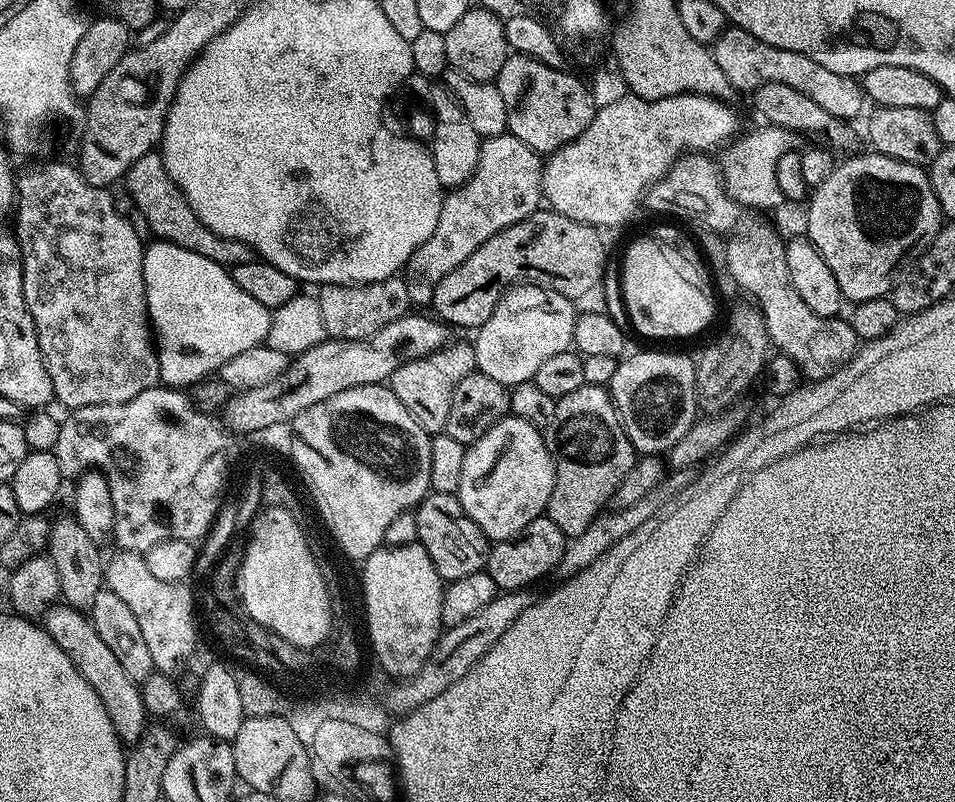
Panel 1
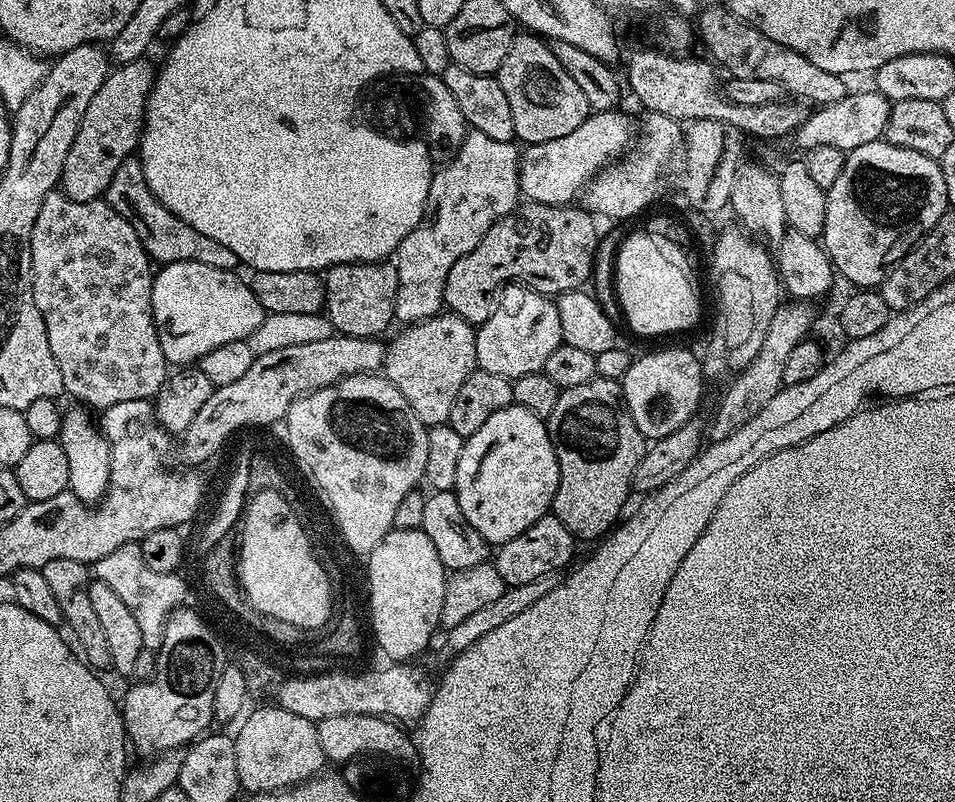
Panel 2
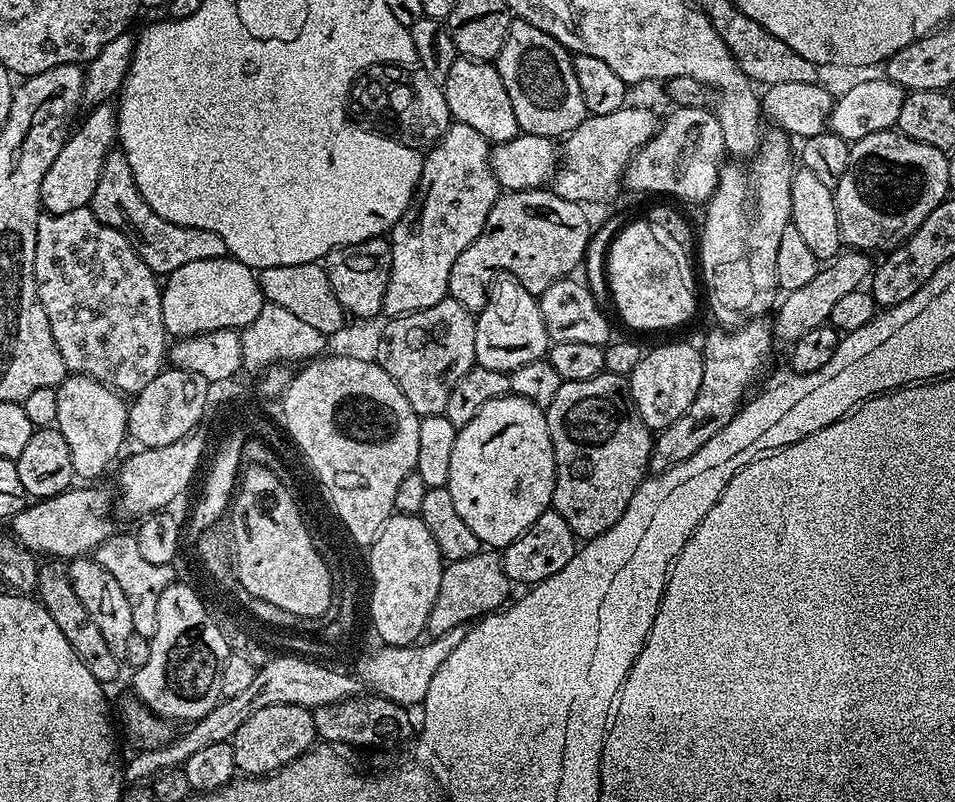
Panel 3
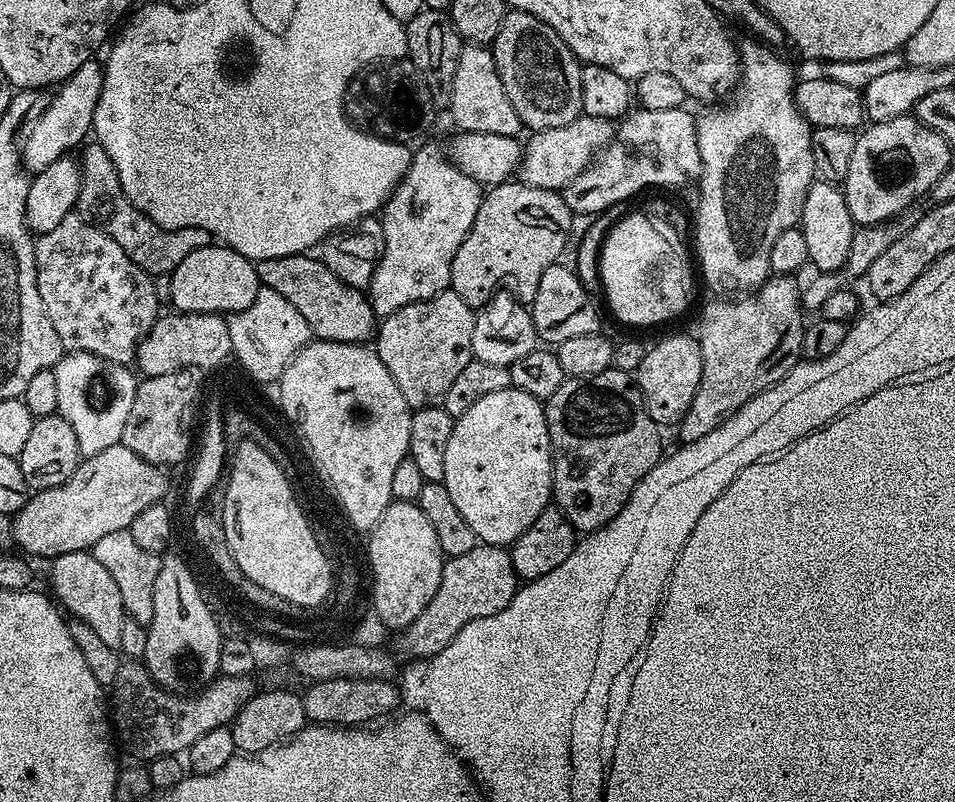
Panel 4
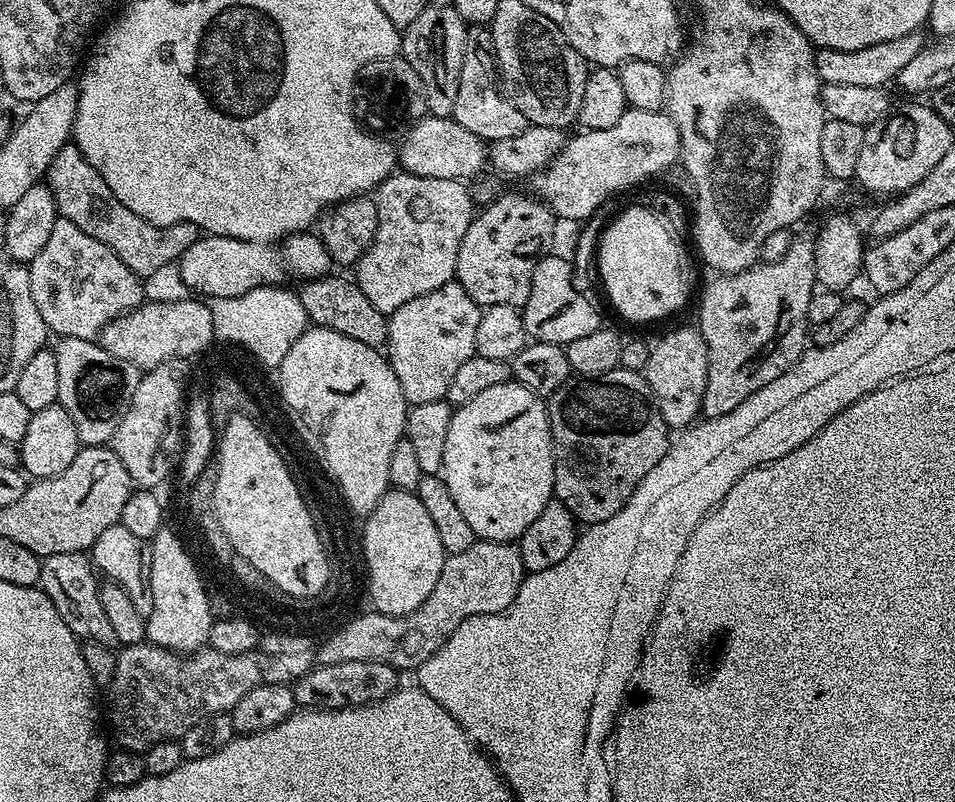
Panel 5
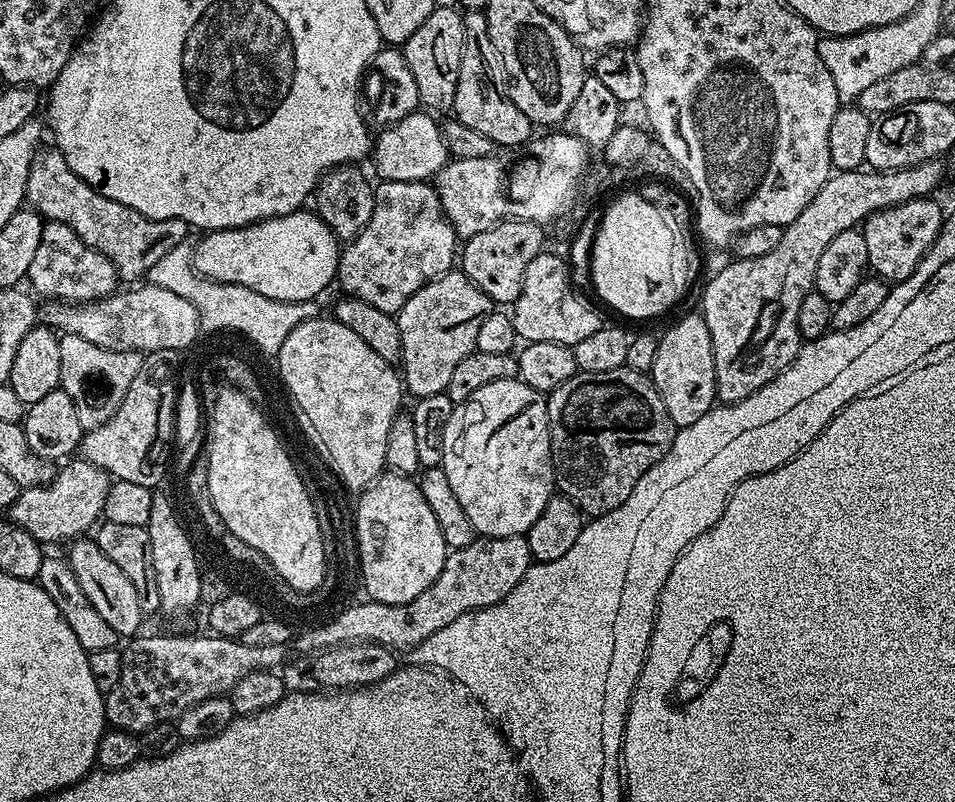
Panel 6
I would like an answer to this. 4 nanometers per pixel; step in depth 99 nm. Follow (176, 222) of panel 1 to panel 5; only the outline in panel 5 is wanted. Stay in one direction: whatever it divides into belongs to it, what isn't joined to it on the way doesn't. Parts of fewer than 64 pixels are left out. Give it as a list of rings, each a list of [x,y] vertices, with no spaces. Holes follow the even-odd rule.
[[[74,142],[64,144],[62,150],[58,150],[58,154],[54,154],[54,162],[50,162],[46,173],[46,183],[48,189],[54,194],[57,213],[63,219],[74,222],[74,226],[78,226],[78,230],[90,234],[90,238],[98,238],[98,242],[110,246],[110,250],[114,250],[114,254],[118,254],[118,258],[122,258],[122,262],[126,262],[126,266],[130,266],[130,270],[135,276],[143,278],[154,274],[154,270],[158,270],[162,266],[177,263],[181,254],[190,250],[190,246],[194,246],[194,242],[199,240],[202,235],[200,229],[190,222],[159,228],[146,222],[146,218],[134,214],[134,210],[122,206],[122,202],[118,202],[118,198],[114,198],[114,190],[110,190],[110,186],[106,186],[106,178],[102,178],[102,174],[98,174],[98,170],[94,170],[94,166],[90,166],[90,162],[86,162],[86,158],[80,153]]]

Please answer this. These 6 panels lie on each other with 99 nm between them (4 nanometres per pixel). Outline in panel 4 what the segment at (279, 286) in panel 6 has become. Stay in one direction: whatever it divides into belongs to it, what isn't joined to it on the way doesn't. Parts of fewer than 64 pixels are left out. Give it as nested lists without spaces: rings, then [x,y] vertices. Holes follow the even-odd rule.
[[[219,242],[202,246],[202,250],[194,250],[194,254],[182,258],[178,266],[170,274],[171,307],[181,312],[214,312],[231,314],[246,310],[256,297],[258,281],[256,265],[232,248],[225,248]]]

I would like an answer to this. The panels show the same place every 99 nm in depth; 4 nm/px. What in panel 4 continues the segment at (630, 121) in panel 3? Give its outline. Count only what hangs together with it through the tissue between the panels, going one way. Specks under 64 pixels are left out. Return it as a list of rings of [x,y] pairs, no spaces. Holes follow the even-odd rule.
[[[583,114],[574,118],[574,122],[566,122],[566,126],[533,131],[529,135],[532,137],[528,141],[525,139],[522,144],[518,169],[519,183],[551,192],[564,189],[608,147],[613,135],[613,121]]]

